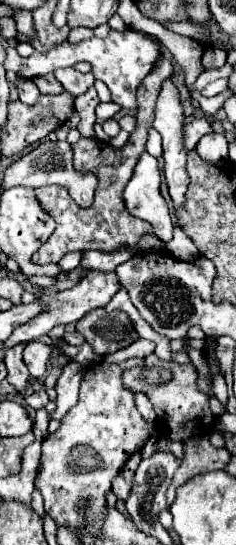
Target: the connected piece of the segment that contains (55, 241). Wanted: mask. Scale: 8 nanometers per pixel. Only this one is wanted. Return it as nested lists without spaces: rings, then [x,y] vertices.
[[[160,57],[156,61],[152,73],[148,73],[148,77],[144,79],[144,83],[140,85],[140,89],[136,93],[136,101],[138,101],[136,119],[138,121],[136,121],[136,129],[130,133],[130,139],[124,147],[114,149],[112,145],[108,145],[104,141],[100,141],[100,147],[98,147],[98,139],[86,139],[86,137],[82,137],[78,143],[72,145],[76,169],[80,169],[80,173],[94,173],[98,177],[96,197],[94,197],[94,205],[90,209],[78,207],[72,201],[72,197],[68,197],[68,189],[62,189],[62,185],[48,185],[48,187],[36,189],[36,197],[40,201],[40,207],[50,217],[54,217],[54,221],[56,221],[56,231],[32,255],[32,263],[36,263],[36,265],[58,263],[66,253],[72,253],[72,251],[80,251],[80,253],[106,251],[106,253],[112,253],[112,251],[120,251],[122,247],[126,247],[130,251],[138,251],[140,239],[146,233],[152,235],[152,227],[148,225],[148,221],[140,221],[138,217],[132,217],[132,213],[128,213],[128,209],[124,205],[124,185],[128,185],[128,181],[132,179],[136,161],[146,151],[148,131],[152,129],[156,97],[160,93],[162,81],[170,75],[172,75],[170,61],[166,57]]]

